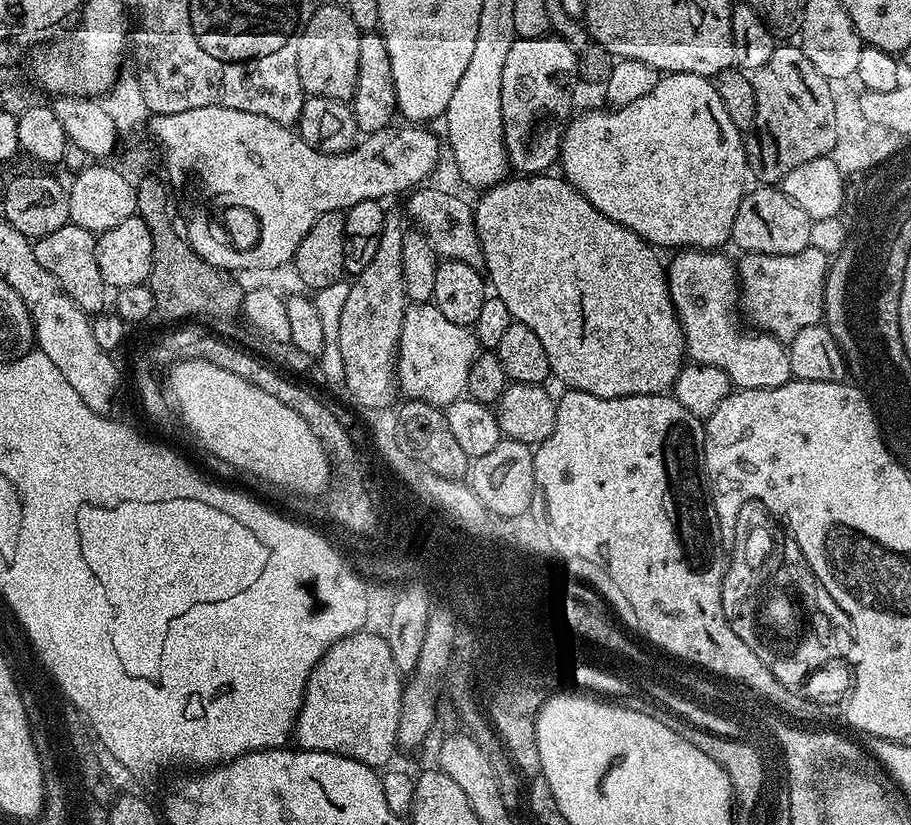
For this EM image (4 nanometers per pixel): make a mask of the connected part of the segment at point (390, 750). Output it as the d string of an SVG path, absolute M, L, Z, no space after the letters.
M361 630L355 632L353 636L347 636L342 638L334 646L330 646L326 650L324 655L319 662L312 668L312 673L308 679L308 685L304 691L304 701L300 707L300 713L296 719L296 727L294 729L294 740L297 740L301 749L309 752L333 752L339 756L345 756L346 758L354 758L358 762L362 762L366 766L380 770L392 760L392 755L398 752L397 738L398 738L398 722L399 715L402 709L402 696L405 687L405 681L401 678L400 680L400 669L401 665L396 662L395 656L392 653L391 646L388 641L384 640L383 637L378 636L374 633Z

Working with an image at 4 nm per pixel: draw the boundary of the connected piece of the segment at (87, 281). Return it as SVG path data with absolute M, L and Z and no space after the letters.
M68 223L54 230L54 234L46 234L42 239L35 241L32 246L34 258L38 258L38 263L50 270L54 278L62 286L70 298L89 314L99 314L105 311L107 302L110 300L110 287L102 278L102 270L98 270L98 258L96 257L96 237L97 233L90 230L82 230L82 226Z

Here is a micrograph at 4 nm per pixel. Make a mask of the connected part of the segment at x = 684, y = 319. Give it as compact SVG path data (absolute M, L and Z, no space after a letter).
M680 250L673 255L676 257L672 261L667 261L668 289L684 331L687 359L693 364L718 366L718 370L724 370L737 389L770 390L774 386L782 386L787 380L793 379L788 349L767 332L743 332L736 325L736 320L732 317L732 303L735 305L738 300L738 268L724 254L720 250Z

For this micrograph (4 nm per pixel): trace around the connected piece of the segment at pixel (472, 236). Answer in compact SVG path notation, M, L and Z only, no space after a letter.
M422 186L409 193L407 204L404 204L404 210L407 217L417 223L415 224L421 232L428 237L432 248L435 250L439 259L454 260L466 262L475 268L481 269L484 264L484 255L481 252L480 240L476 232L476 215L473 205L469 204L456 194L440 190L438 188L428 188Z

